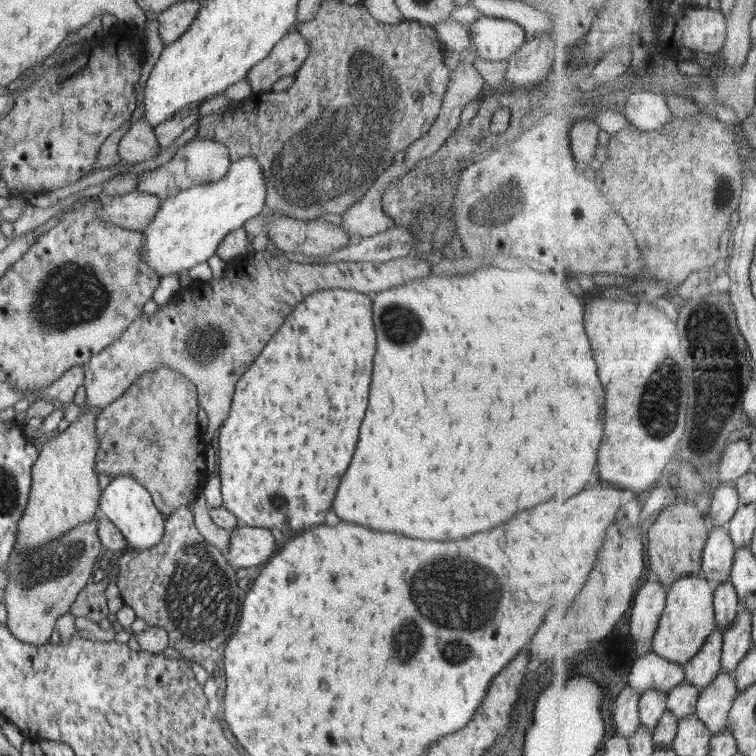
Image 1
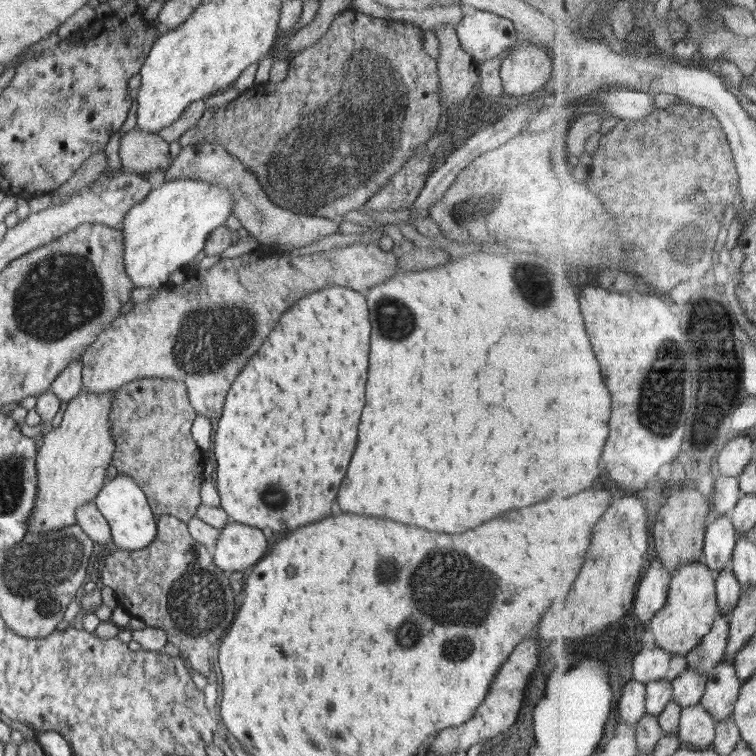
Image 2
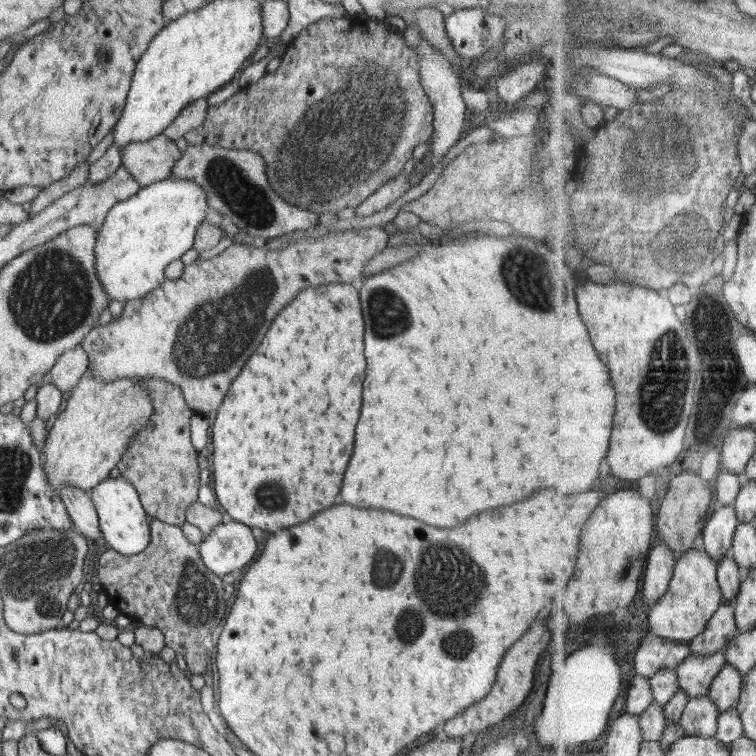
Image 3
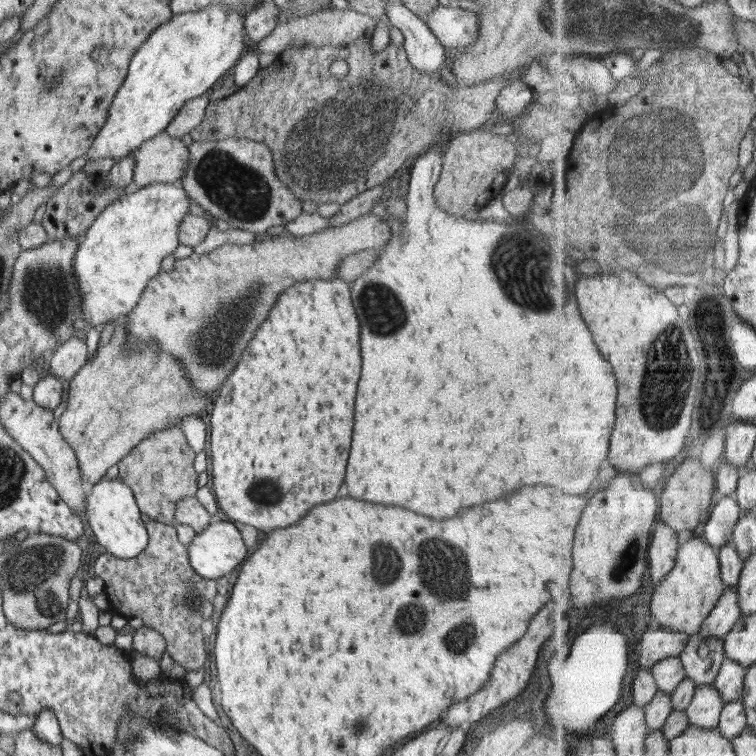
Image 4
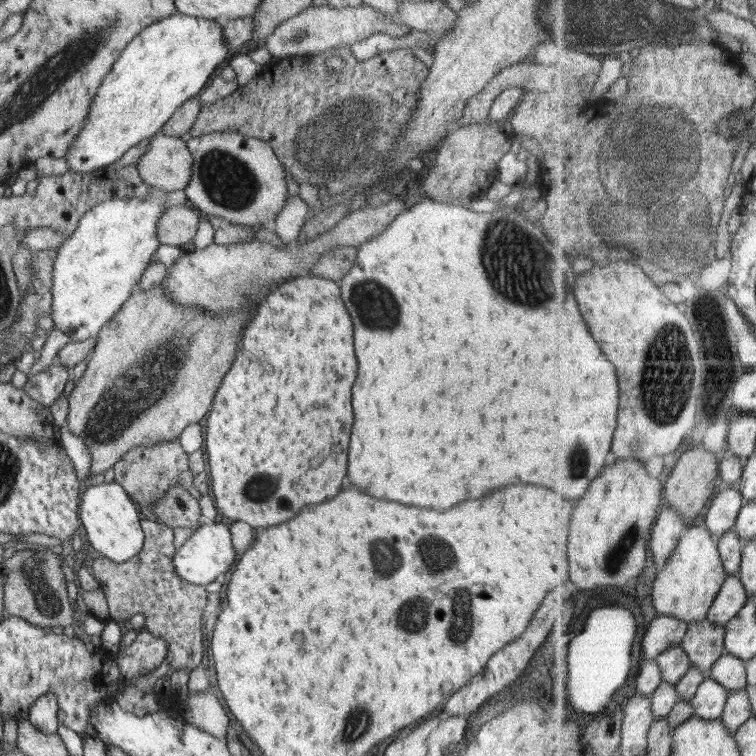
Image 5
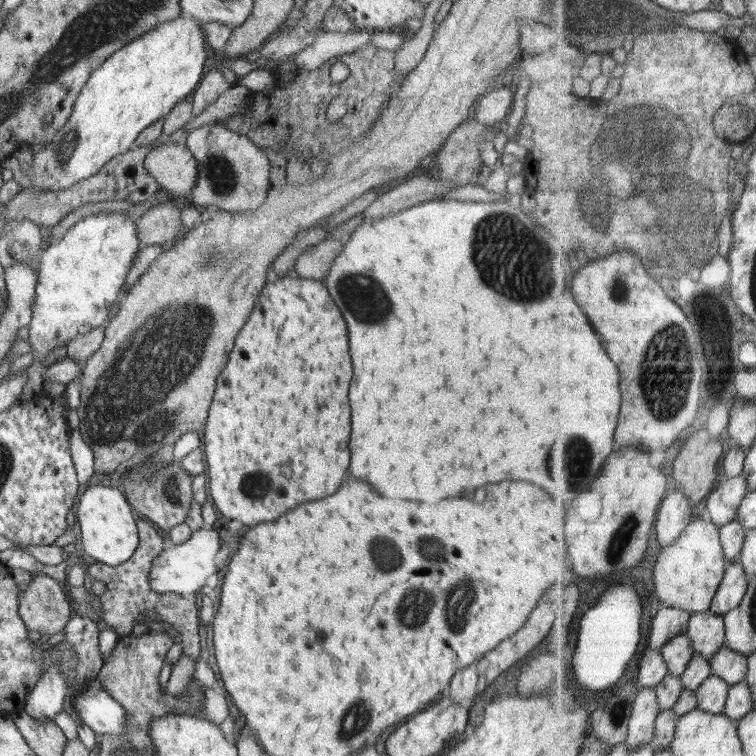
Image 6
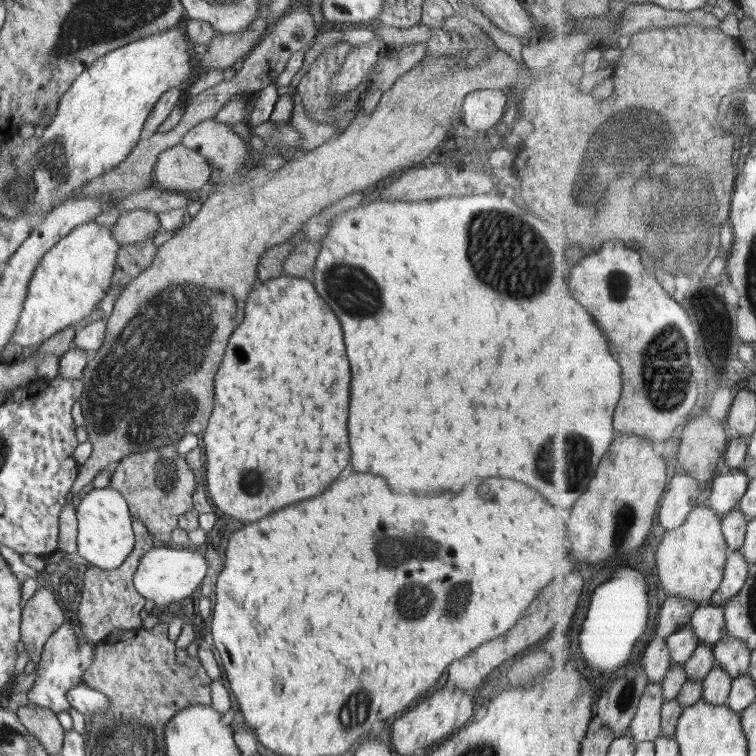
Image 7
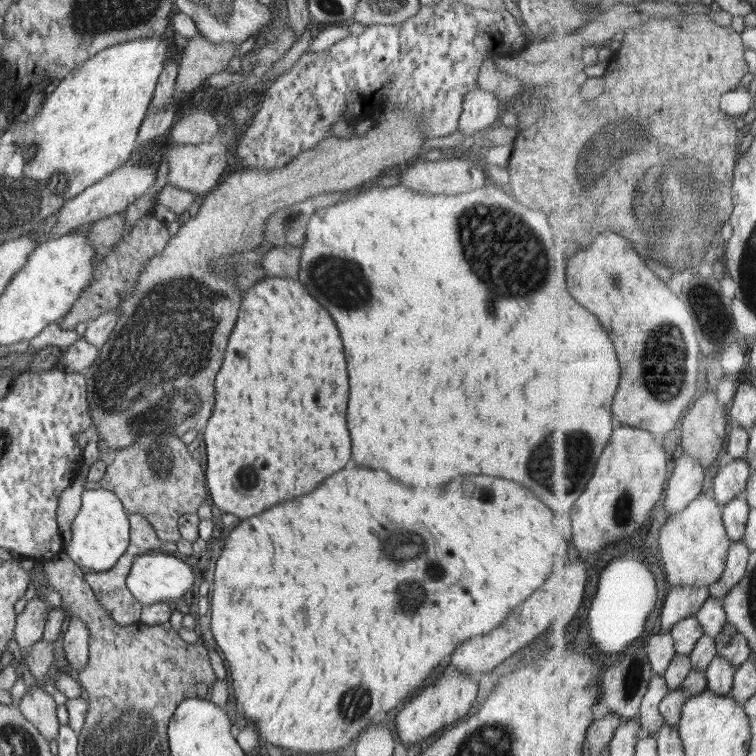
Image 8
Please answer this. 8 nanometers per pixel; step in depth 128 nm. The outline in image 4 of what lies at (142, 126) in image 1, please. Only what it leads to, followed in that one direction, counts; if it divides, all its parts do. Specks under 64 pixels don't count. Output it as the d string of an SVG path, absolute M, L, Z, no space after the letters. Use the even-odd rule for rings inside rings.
M166 131L143 142L129 156L136 161L133 171L135 188L152 183L178 183L190 162L188 146Z

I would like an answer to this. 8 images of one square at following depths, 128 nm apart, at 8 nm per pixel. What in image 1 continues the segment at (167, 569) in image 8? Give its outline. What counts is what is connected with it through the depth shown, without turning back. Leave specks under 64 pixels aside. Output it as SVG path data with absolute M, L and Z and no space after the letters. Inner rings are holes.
M239 524L231 530L230 552L226 558L234 568L263 566L276 548L270 529Z

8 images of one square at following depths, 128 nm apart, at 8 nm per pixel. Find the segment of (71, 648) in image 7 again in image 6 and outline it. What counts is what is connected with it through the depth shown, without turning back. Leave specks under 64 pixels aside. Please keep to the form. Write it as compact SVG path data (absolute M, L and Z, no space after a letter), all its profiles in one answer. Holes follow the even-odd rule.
M72 614L64 628L66 637L58 643L58 646L70 644L78 655L79 663L75 679L79 685L94 678L104 663L99 648L99 634L102 631L100 625L88 617ZM57 662L49 664L34 690L26 697L24 711L36 720L53 720L63 711L69 686Z

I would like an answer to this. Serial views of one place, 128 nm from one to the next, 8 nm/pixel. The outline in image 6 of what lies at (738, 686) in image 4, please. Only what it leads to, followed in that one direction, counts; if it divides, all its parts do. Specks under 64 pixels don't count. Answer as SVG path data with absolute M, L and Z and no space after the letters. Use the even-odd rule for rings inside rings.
M726 646L711 659L711 663L715 674L722 676L734 685L746 681L749 677L752 657Z

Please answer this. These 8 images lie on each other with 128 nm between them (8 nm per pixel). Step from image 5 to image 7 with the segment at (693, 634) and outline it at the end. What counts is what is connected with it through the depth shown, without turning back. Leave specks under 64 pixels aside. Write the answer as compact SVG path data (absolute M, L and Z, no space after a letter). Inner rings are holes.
M714 604L700 606L691 624L704 642L712 647L730 633L725 607Z

